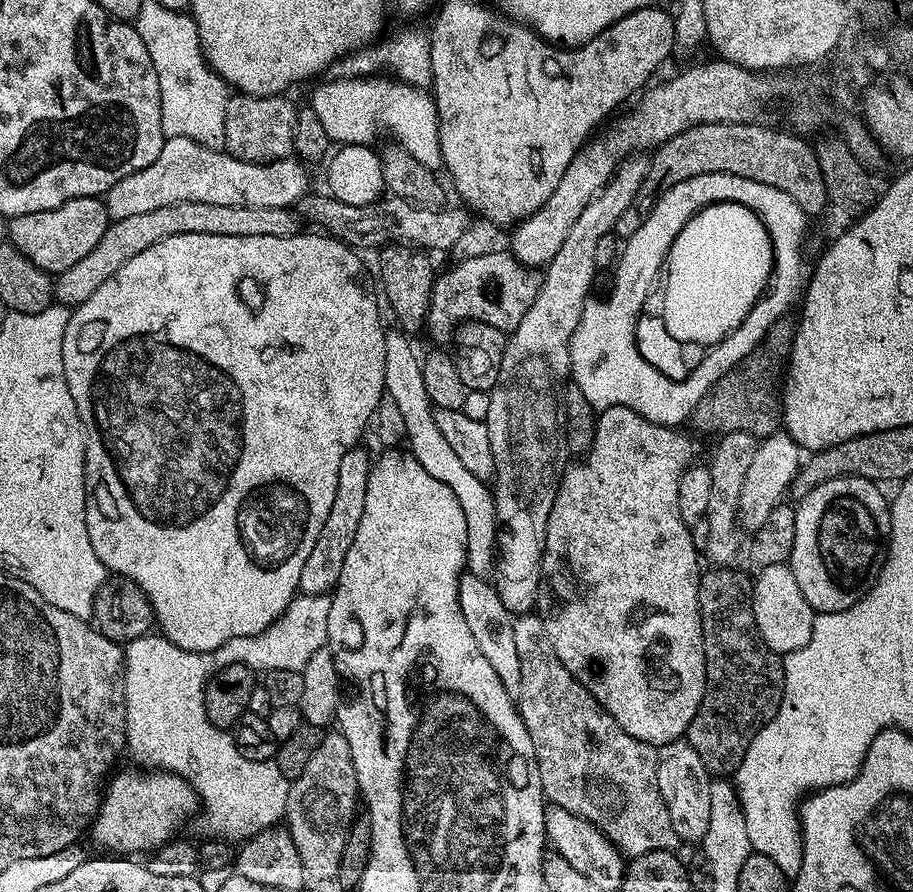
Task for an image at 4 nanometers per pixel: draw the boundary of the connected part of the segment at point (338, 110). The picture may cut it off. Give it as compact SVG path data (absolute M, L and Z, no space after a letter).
M376 74L355 79L329 79L328 84L313 94L310 111L322 122L322 130L326 130L329 141L337 145L368 144L376 132L389 132L391 139L418 158L422 166L439 173L444 168L444 159L435 99L427 91L396 78L379 79L382 78Z

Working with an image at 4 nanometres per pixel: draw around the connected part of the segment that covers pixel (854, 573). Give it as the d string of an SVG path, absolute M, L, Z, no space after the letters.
M861 476L822 482L795 505L794 550L790 567L798 586L817 613L841 612L862 599L884 565L892 525L889 501L877 485Z

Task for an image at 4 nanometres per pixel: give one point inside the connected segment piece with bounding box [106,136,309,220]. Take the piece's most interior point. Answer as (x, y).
(185, 171)

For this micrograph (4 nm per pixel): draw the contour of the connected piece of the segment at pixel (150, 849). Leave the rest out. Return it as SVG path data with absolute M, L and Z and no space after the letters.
M156 770L144 777L140 772L120 772L107 781L100 811L90 824L90 836L112 854L155 853L177 835L176 832L202 805L191 784L167 770Z

